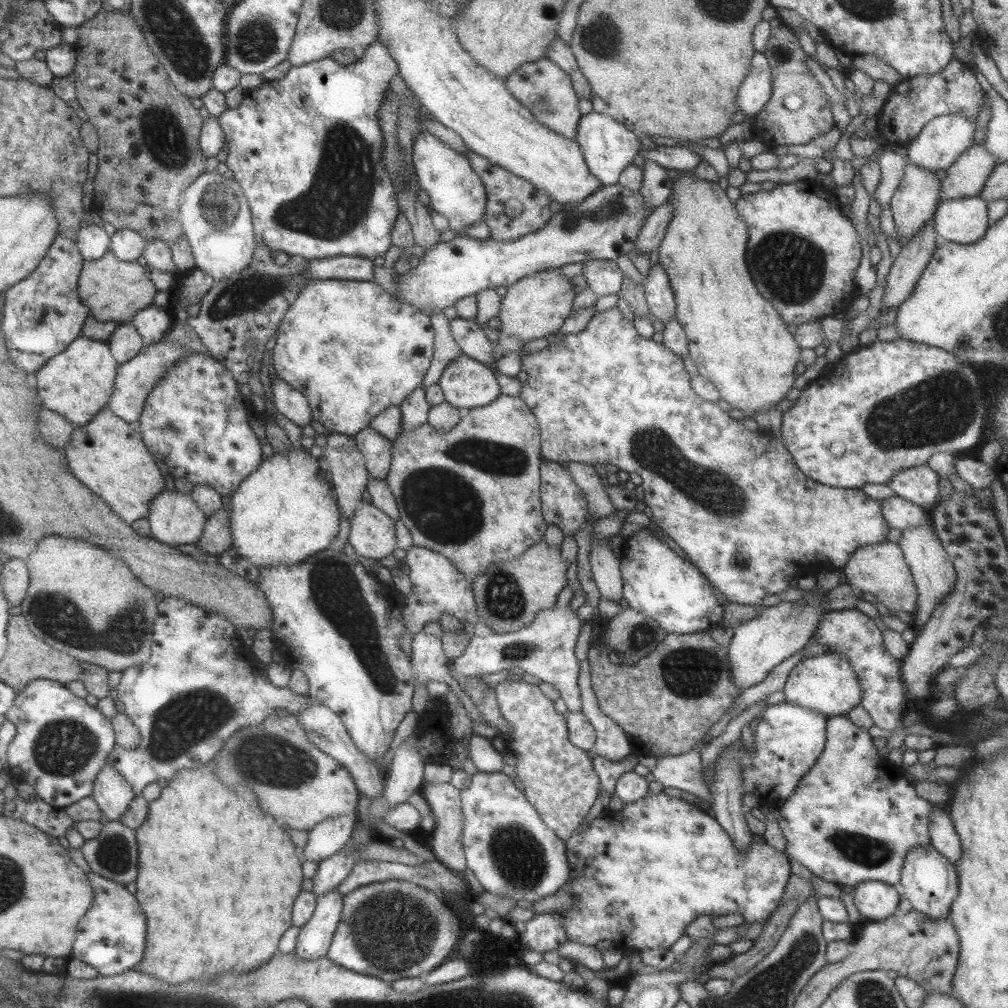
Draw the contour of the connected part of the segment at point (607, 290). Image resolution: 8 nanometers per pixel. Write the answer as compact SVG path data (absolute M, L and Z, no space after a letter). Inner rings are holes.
M590 260L583 263L581 275L585 277L587 287L597 298L609 294L619 294L622 273L615 261Z

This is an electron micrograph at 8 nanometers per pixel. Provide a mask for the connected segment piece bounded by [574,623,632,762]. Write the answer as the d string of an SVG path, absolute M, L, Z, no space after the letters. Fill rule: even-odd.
M589 623L583 625L574 646L575 657L579 660L577 686L580 690L581 712L587 717L596 734L592 753L610 762L621 761L632 754L632 744L625 731L603 714L591 686L590 666L586 658L591 642L591 629Z

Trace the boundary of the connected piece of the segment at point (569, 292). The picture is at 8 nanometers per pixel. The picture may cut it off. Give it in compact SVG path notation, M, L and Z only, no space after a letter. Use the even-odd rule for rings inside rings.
M551 270L521 278L507 287L507 293L500 303L500 310L495 316L501 321L501 327L494 334L505 334L508 338L517 338L523 343L554 334L570 315L575 296L570 280Z

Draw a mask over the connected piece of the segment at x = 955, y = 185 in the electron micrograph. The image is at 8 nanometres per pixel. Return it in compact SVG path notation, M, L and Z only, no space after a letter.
M972 143L945 170L946 175L939 185L939 201L943 202L949 198L977 197L995 165L995 156L987 153L983 143Z

